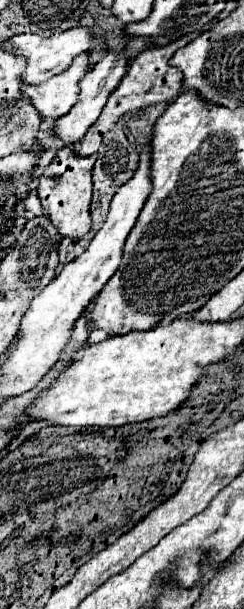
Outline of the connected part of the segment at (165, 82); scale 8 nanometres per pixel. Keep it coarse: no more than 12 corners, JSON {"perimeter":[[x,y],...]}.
{"perimeter":[[199,32],[137,54],[83,136],[77,156],[99,150],[129,110],[171,102],[183,76],[171,56]]}

